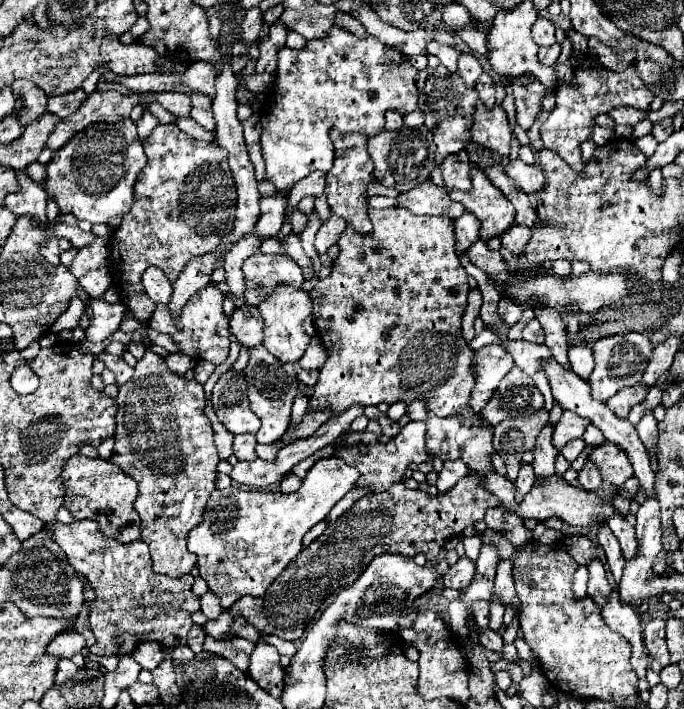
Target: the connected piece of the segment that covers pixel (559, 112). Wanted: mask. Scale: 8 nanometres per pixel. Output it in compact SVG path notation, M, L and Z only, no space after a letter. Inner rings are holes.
M587 56L583 64L579 64L573 70L573 80L569 84L557 84L555 98L557 98L555 110L549 114L549 118L541 126L543 146L557 152L575 172L581 172L585 162L581 158L579 146L581 142L591 138L595 118L619 106L633 106L639 110L647 110L653 100L653 94L645 88L643 80L639 78L635 64L631 64L623 72L613 72L603 68L603 64L593 56Z

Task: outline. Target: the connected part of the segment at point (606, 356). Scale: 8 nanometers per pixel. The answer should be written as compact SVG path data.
M625 332L625 334L615 334L601 338L593 344L593 354L595 354L595 370L589 376L589 386L593 390L595 400L605 402L611 396L615 396L619 390L637 386L643 378L643 372L647 368L649 356L653 352L653 346L645 334L639 332Z

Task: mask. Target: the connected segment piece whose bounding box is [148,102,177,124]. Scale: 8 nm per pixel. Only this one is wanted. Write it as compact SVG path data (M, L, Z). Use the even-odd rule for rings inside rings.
M153 102L148 106L148 110L158 118L159 123L168 124L176 124L176 118L171 114L168 113L162 106Z

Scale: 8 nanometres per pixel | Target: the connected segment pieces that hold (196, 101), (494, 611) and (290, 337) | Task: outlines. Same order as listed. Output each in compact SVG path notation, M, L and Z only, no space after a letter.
M195 92L191 94L191 118L195 122L199 122L203 128L207 130L215 130L215 120L213 120L213 112L211 112L211 98L207 94Z
M491 604L491 618L489 618L489 626L491 630L499 630L501 624L503 624L503 612L505 612L505 606L501 604Z
M279 288L279 292L275 292L275 296L271 300L263 300L263 304L259 304L259 312L265 322L263 346L277 360L295 364L295 360L299 360L305 354L305 348L309 344L309 336L303 330L301 320L305 320L311 314L311 310L313 310L311 296L303 290L297 290L297 288Z

